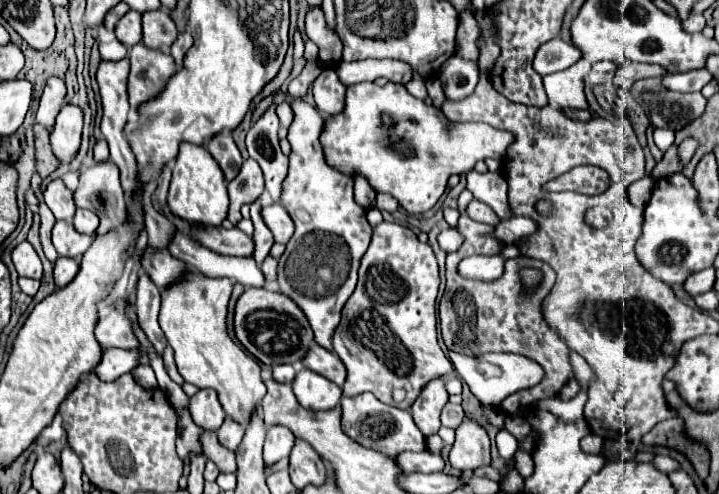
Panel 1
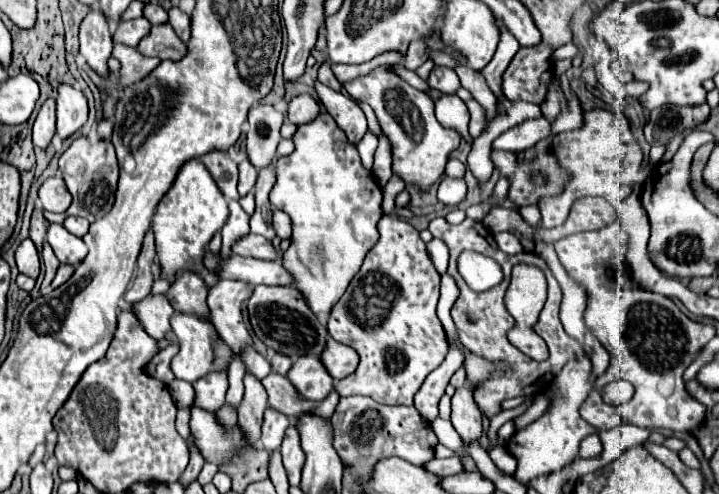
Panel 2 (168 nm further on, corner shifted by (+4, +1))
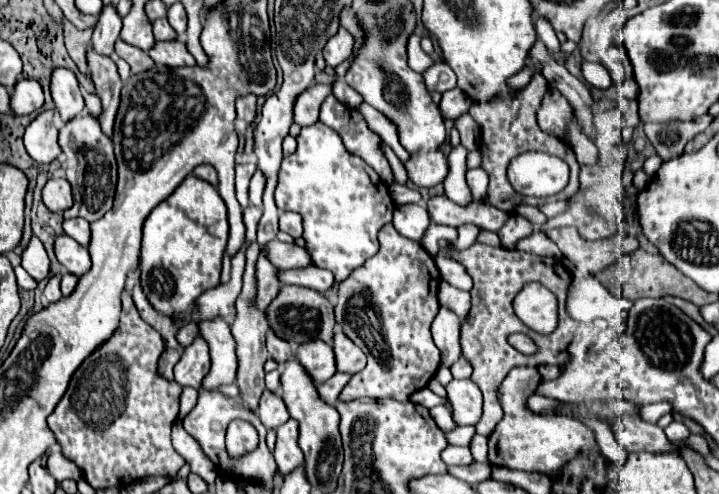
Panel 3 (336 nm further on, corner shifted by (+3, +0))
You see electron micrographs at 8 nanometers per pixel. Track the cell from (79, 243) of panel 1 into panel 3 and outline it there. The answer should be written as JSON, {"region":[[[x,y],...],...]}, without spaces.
{"region":[[[62,234],[56,238],[54,242],[54,252],[56,252],[56,258],[58,262],[70,272],[70,274],[76,274],[76,276],[82,276],[84,272],[88,272],[90,268],[90,256],[88,256],[88,250],[78,244],[74,238]]]}

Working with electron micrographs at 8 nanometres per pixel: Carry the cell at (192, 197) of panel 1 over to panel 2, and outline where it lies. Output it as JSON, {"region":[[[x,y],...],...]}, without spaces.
{"region":[[[191,159],[189,163],[185,163],[171,191],[167,191],[167,195],[159,201],[151,223],[155,235],[157,261],[161,267],[159,279],[173,283],[183,271],[193,271],[201,275],[205,269],[203,255],[207,251],[207,245],[213,235],[223,227],[227,215],[227,201],[223,199],[223,195],[219,195],[219,189],[215,187],[211,175],[207,175],[203,163],[199,159]]]}

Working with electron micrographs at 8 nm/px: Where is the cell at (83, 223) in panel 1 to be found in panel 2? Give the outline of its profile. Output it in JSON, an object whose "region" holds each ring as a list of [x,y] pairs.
{"region":[[[67,217],[63,225],[65,225],[65,229],[67,229],[69,233],[73,233],[75,237],[83,237],[83,235],[87,233],[90,223],[87,219],[83,219],[83,217]]]}

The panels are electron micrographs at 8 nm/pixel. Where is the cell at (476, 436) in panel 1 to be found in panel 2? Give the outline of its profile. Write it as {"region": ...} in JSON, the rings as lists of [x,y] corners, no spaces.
{"region":[[[469,387],[455,389],[455,395],[451,397],[451,423],[455,431],[465,441],[479,439],[483,435],[481,421],[483,421],[483,415],[473,399],[473,391]]]}

